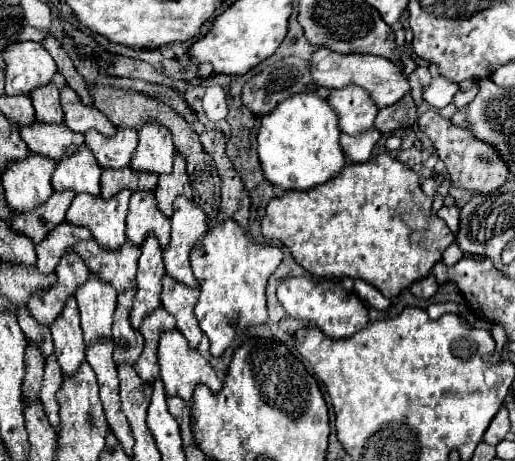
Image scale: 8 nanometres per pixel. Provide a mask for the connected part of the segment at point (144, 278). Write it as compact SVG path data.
M148 236L142 242L142 256L138 262L136 276L136 296L130 308L130 322L134 328L140 328L144 316L160 306L162 276L166 274L162 264L162 248L154 236Z

